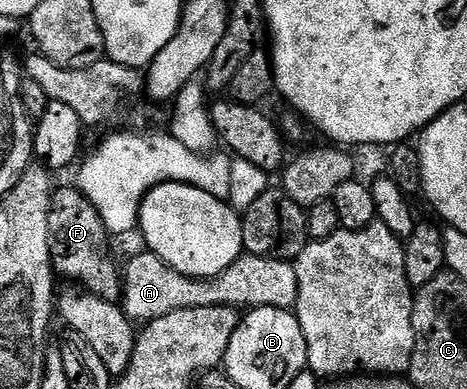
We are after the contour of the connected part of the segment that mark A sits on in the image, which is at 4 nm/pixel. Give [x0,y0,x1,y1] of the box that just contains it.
[120,250,299,322]

